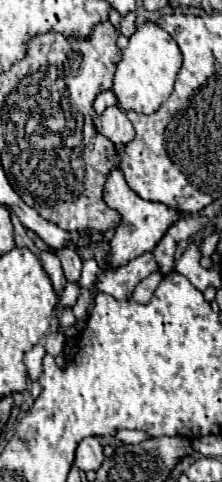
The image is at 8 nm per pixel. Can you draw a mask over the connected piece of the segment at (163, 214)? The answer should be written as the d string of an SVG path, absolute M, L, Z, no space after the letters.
M113 167L111 173L107 175L103 201L121 215L121 223L117 225L115 235L109 241L111 251L109 251L107 259L105 259L105 269L107 271L115 271L115 269L127 265L129 261L133 261L135 257L139 257L139 255L143 255L147 251L153 251L153 247L159 243L159 239L165 235L165 231L171 227L171 223L175 223L179 219L179 213L175 209L169 209L163 203L145 201L137 193L133 193L129 189L129 185L125 183L125 177L123 177L119 167Z

